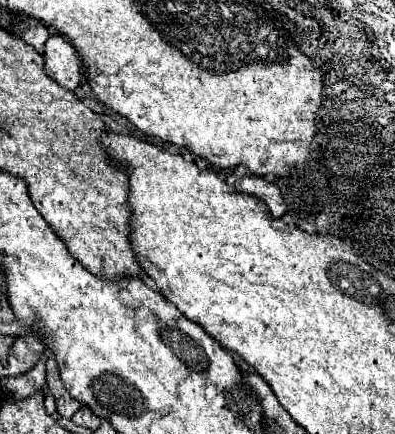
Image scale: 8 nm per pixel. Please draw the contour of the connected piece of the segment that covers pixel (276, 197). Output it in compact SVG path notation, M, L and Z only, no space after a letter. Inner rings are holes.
M245 175L245 177L235 181L235 189L241 191L241 193L247 193L247 195L263 199L267 203L267 207L269 207L273 217L283 217L283 213L287 211L287 205L285 205L285 201L281 197L279 187L275 183L265 181L263 177Z

